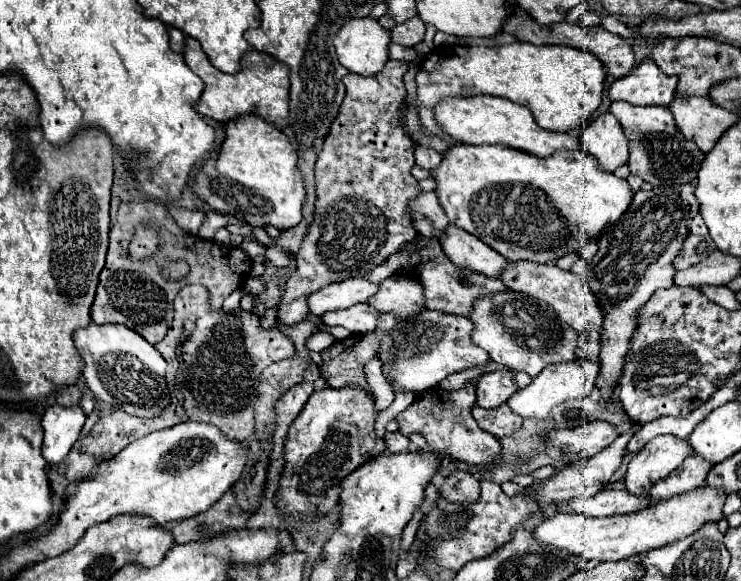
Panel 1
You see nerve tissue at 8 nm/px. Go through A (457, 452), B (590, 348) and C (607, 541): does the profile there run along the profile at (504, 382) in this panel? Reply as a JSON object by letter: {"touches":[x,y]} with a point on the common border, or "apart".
{"A":{"touches":[475,394]},"B":"apart","C":"apart"}

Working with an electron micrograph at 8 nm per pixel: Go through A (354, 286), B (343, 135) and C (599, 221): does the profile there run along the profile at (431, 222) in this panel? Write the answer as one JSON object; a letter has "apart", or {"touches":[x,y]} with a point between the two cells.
{"A":"apart","B":{"touches":[409,215]},"C":{"touches":[442,207]}}

